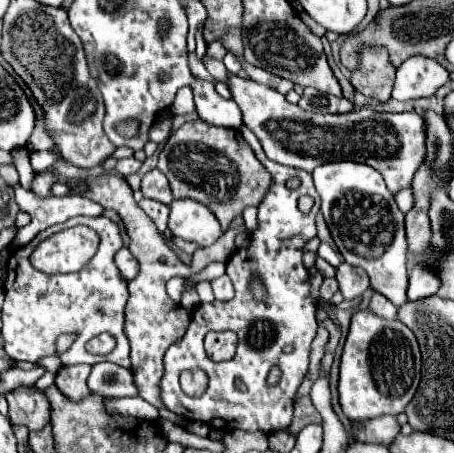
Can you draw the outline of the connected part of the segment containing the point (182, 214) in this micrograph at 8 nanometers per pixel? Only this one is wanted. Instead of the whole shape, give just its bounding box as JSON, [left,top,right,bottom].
[169,200,223,246]

